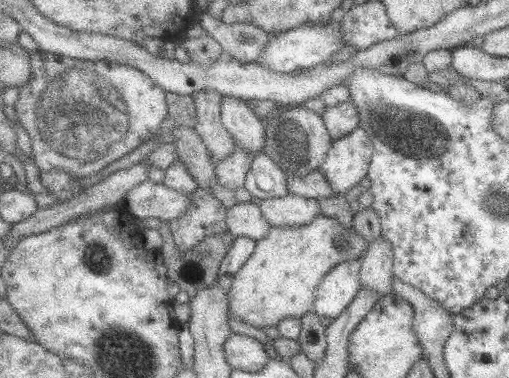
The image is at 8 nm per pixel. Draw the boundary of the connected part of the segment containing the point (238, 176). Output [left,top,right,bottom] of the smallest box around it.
[216,148,254,190]

